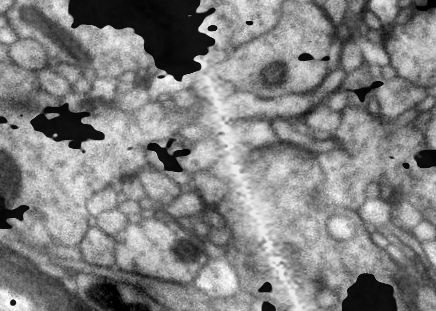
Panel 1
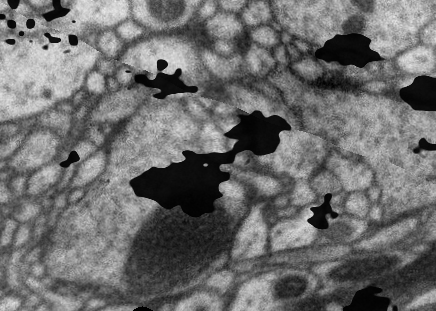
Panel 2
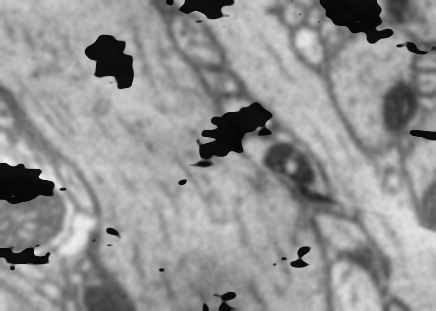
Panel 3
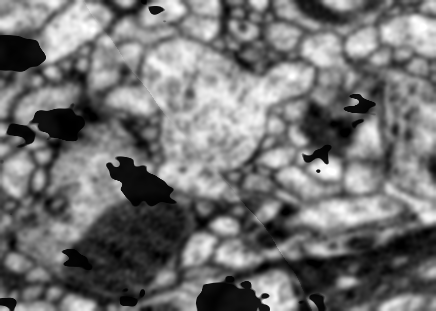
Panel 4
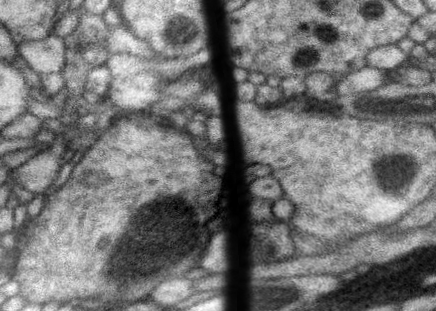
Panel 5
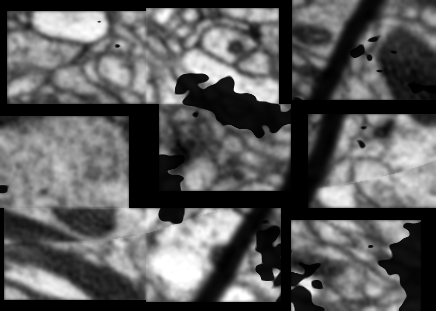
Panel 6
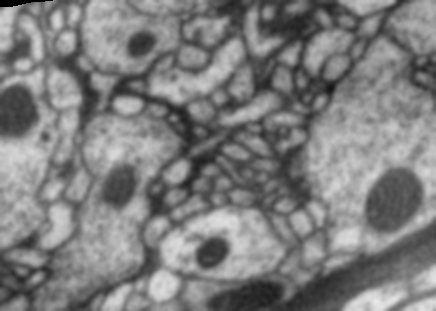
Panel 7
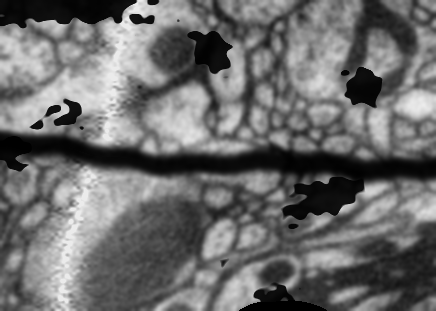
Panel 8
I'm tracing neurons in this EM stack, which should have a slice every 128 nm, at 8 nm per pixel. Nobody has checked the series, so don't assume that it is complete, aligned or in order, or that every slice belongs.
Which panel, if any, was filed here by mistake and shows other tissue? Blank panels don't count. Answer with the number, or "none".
3

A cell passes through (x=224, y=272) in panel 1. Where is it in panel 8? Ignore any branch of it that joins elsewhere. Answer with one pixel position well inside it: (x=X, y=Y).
(x=220, y=237)

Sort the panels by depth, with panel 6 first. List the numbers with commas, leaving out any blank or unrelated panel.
6, 7, 1, 5, 2, 8, 4

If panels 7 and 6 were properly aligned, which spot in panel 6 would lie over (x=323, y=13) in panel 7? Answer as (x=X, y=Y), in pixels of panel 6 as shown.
(x=125, y=32)

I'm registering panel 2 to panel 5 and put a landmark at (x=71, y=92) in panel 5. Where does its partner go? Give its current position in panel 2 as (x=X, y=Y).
(x=106, y=70)

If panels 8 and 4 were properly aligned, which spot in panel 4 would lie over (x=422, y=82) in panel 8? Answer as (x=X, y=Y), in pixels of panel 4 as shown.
(x=402, y=5)

